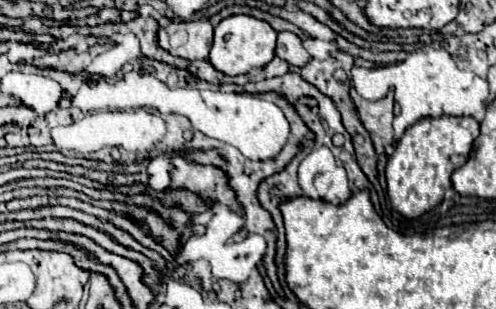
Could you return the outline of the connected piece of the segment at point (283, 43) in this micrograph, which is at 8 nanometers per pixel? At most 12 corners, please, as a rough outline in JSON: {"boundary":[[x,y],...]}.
{"boundary":[[291,31],[277,35],[275,53],[289,65],[311,59],[301,39]]}

